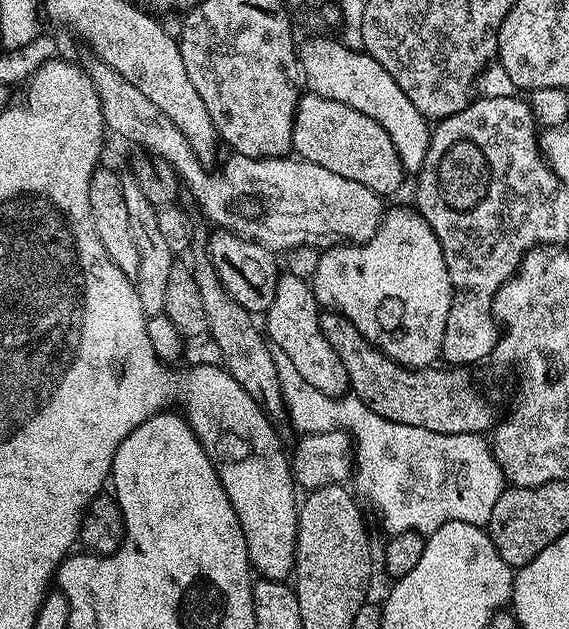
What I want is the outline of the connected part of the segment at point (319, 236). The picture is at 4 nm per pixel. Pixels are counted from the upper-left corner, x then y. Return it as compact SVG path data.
M89 59L83 65L85 74L95 83L95 89L103 107L103 119L105 128L110 134L118 133L125 141L130 141L138 150L147 154L153 154L167 161L183 182L184 188L193 192L195 200L201 204L201 209L214 222L214 226L222 229L229 229L246 237L248 241L259 243L263 247L274 251L284 251L295 247L311 247L312 249L327 250L334 245L364 245L375 235L375 231L381 226L381 218L387 212L387 205L384 205L382 194L371 191L371 187L363 187L363 183L355 183L355 179L343 179L343 175L335 175L335 171L327 171L327 167L319 167L319 163L303 161L296 155L283 157L244 157L238 153L229 155L229 158L222 163L221 169L214 168L210 171L195 155L191 149L191 143L139 91L132 83L127 83L119 71L115 71L107 63L96 59Z

